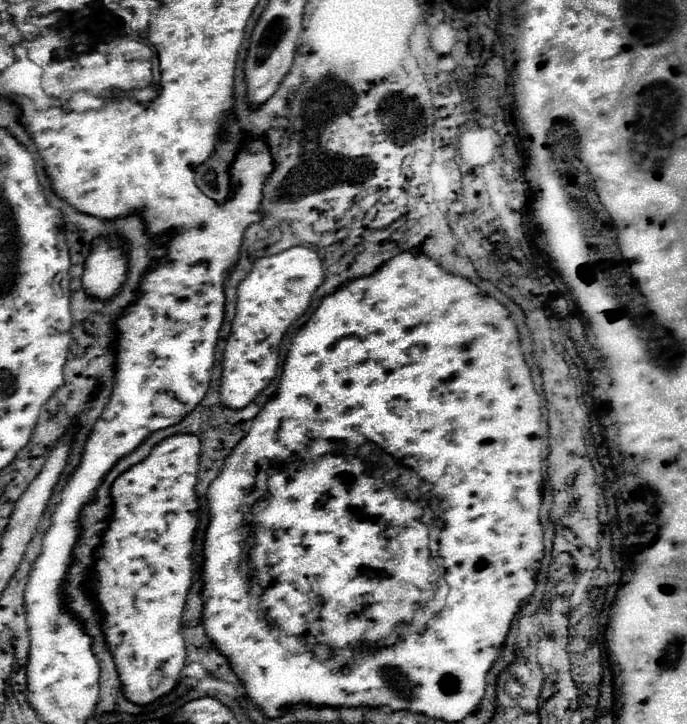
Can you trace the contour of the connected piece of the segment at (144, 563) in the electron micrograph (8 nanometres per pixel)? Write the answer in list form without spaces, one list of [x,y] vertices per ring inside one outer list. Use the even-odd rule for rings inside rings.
[[[173,434],[167,436],[165,440],[161,440],[145,460],[137,462],[135,466],[131,466],[129,470],[125,470],[111,486],[111,500],[113,500],[113,514],[107,518],[107,528],[101,536],[101,544],[93,550],[93,570],[91,570],[91,578],[85,582],[85,590],[87,594],[91,594],[91,600],[95,602],[95,606],[101,612],[101,628],[105,632],[105,642],[107,648],[111,650],[113,662],[117,666],[119,672],[119,682],[123,688],[123,694],[129,702],[137,704],[137,706],[147,706],[159,698],[163,698],[165,694],[169,694],[181,676],[181,670],[185,666],[185,640],[181,634],[181,612],[185,606],[185,598],[187,598],[187,590],[191,586],[191,576],[193,576],[193,566],[191,566],[191,548],[193,548],[193,534],[197,528],[197,496],[195,496],[195,484],[197,484],[197,466],[199,466],[199,452],[201,452],[201,442],[195,434]]]

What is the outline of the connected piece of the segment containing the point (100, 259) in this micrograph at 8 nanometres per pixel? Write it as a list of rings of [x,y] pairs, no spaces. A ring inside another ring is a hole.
[[[109,236],[93,242],[93,252],[85,260],[83,288],[89,296],[107,300],[115,296],[127,274],[127,260],[123,254],[123,244]]]

